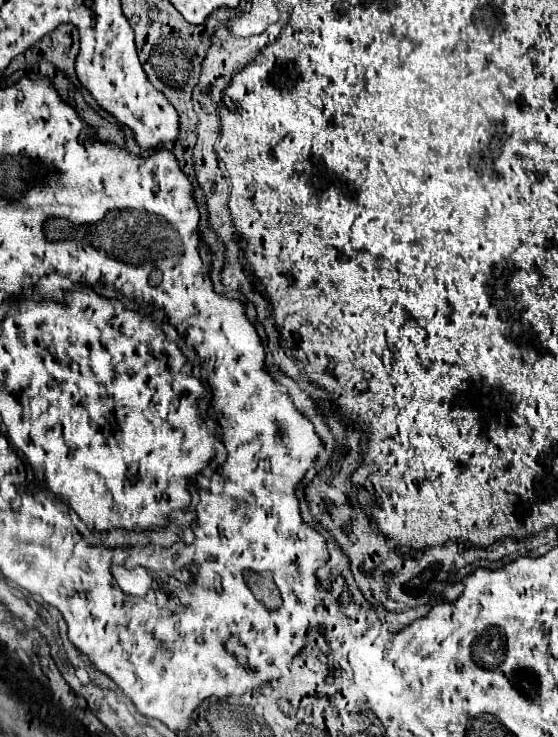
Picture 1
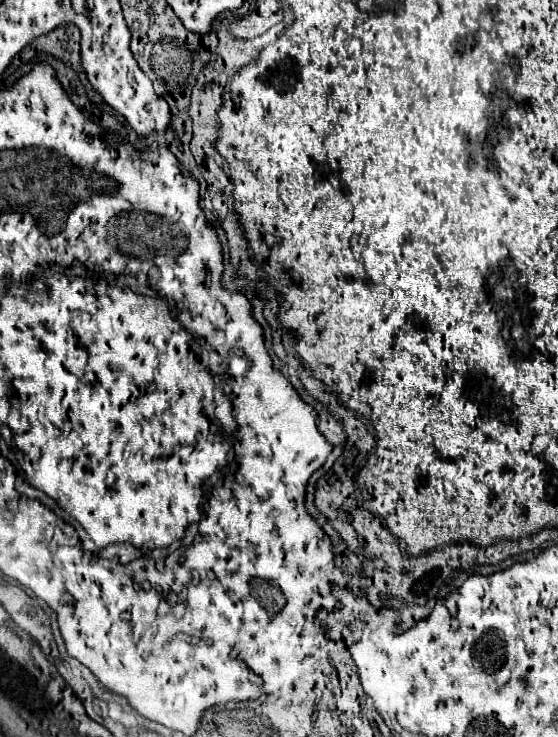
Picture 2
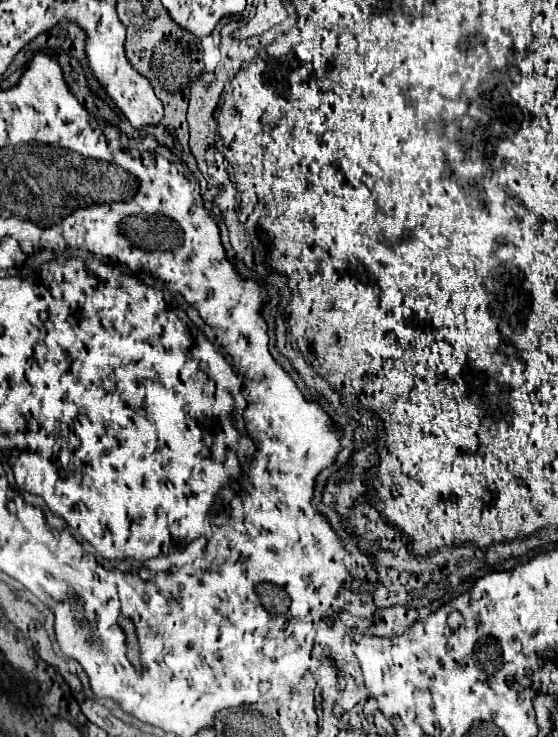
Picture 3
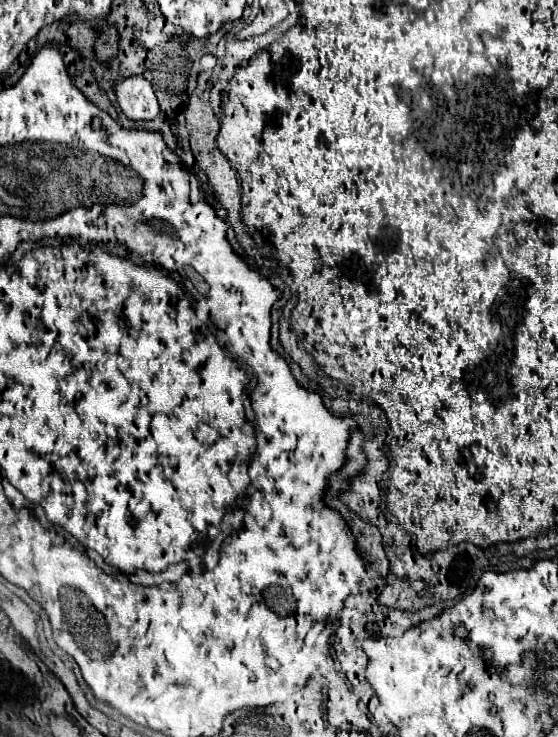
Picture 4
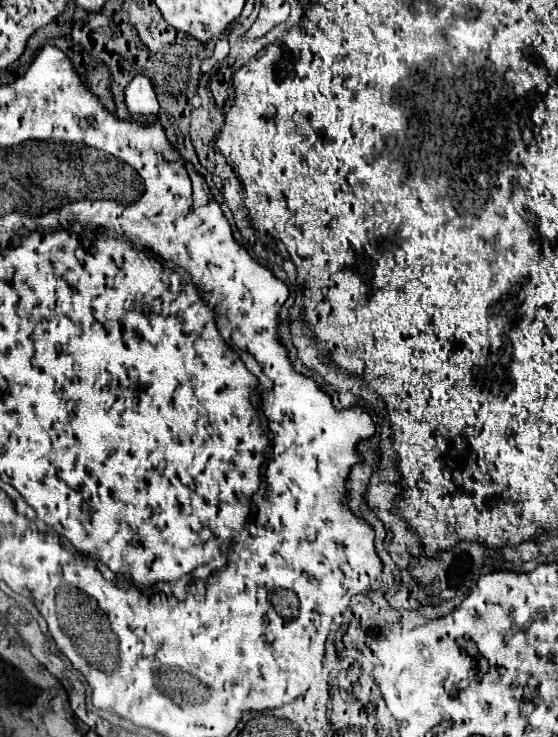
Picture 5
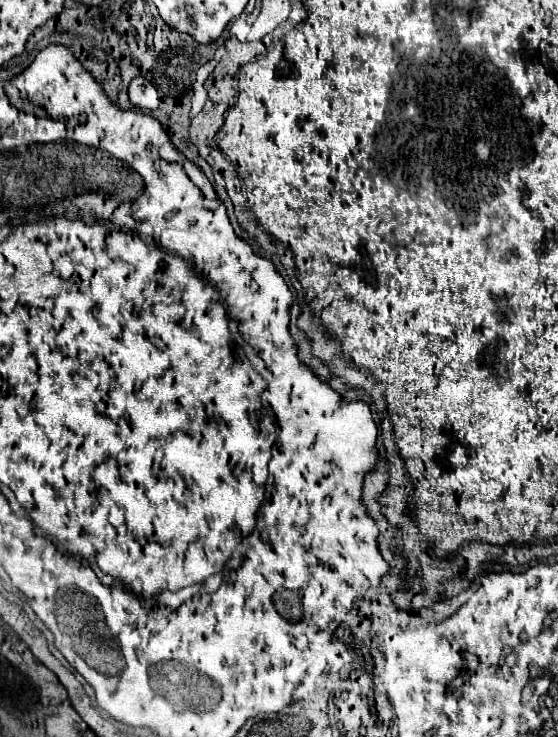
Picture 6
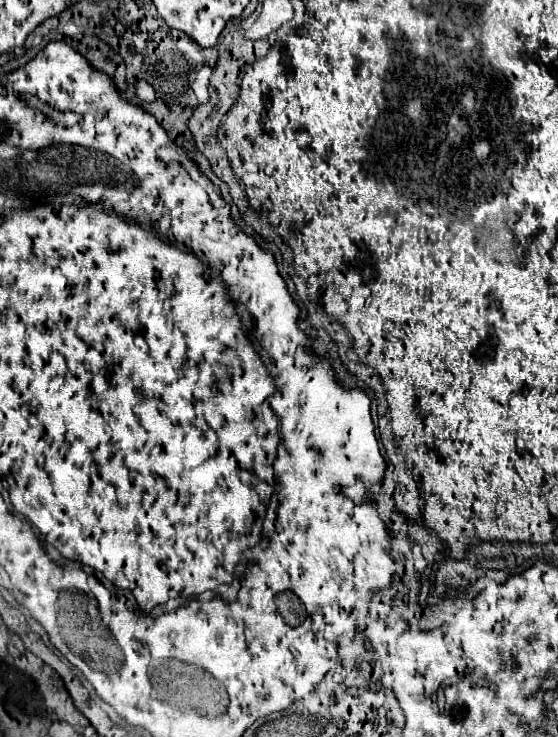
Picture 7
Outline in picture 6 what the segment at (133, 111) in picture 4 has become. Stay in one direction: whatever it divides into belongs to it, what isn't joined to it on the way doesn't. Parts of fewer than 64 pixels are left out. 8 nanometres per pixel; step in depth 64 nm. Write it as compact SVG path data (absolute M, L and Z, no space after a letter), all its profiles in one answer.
M142 76L132 80L128 94L130 94L130 100L136 108L142 108L142 110L156 110L158 108L156 88Z

